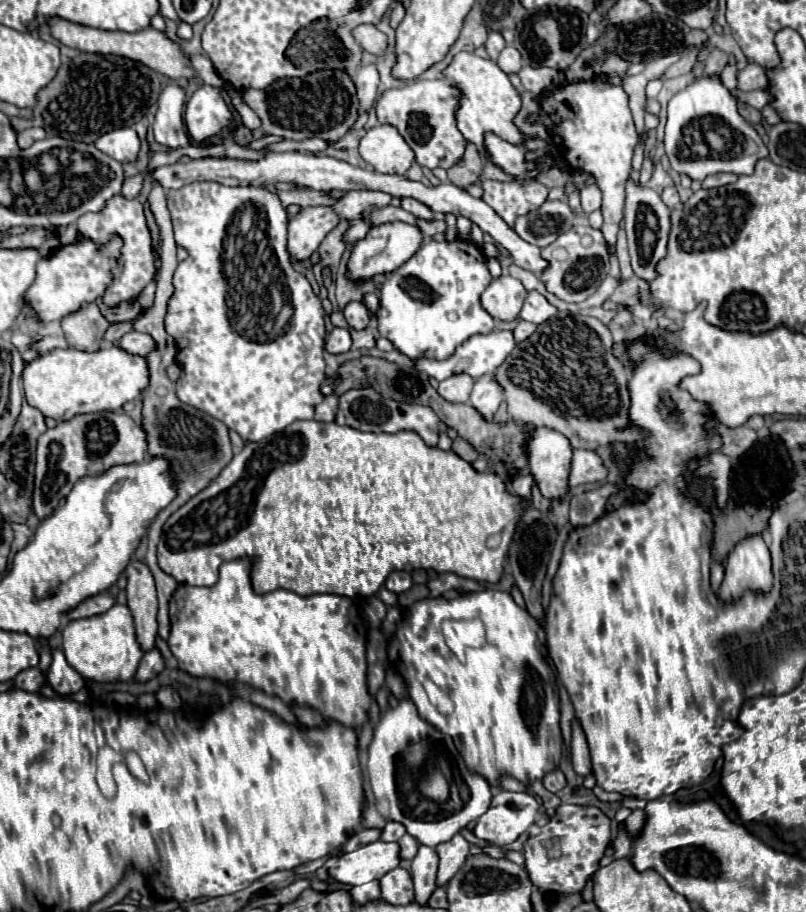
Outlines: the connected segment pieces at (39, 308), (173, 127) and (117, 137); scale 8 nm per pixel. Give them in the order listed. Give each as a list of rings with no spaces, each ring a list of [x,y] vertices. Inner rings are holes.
[[[84,236],[78,238],[78,242],[72,246],[60,246],[54,254],[38,262],[36,280],[26,292],[26,302],[30,302],[44,324],[52,320],[62,320],[66,314],[76,312],[84,302],[94,302],[104,294],[110,280],[120,272],[116,264],[120,246],[120,238],[114,238],[110,240],[110,244],[98,248]]]
[[[166,84],[158,98],[158,112],[154,120],[154,138],[170,148],[188,146],[188,134],[182,122],[184,88],[180,84]]]
[[[118,128],[96,140],[96,148],[118,162],[136,162],[140,152],[140,138],[134,128]]]

